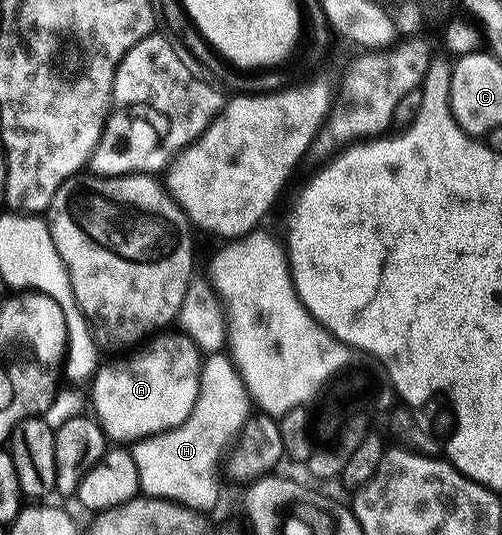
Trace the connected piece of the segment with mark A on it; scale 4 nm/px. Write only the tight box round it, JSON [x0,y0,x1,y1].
[89,333,201,445]

